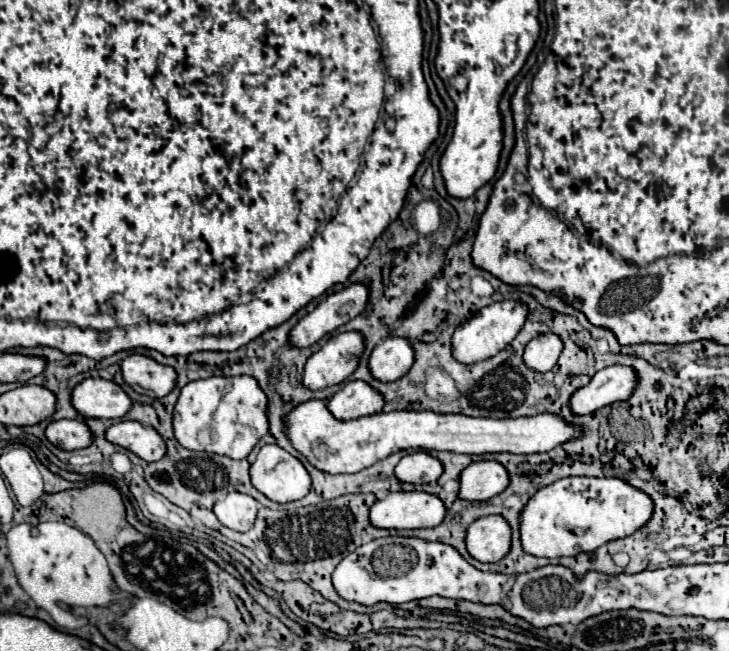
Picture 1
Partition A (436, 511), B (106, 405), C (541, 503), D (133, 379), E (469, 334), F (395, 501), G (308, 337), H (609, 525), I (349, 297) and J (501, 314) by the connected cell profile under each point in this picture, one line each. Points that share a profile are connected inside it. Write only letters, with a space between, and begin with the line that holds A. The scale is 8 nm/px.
A F
B
C H
D
E J
G I

